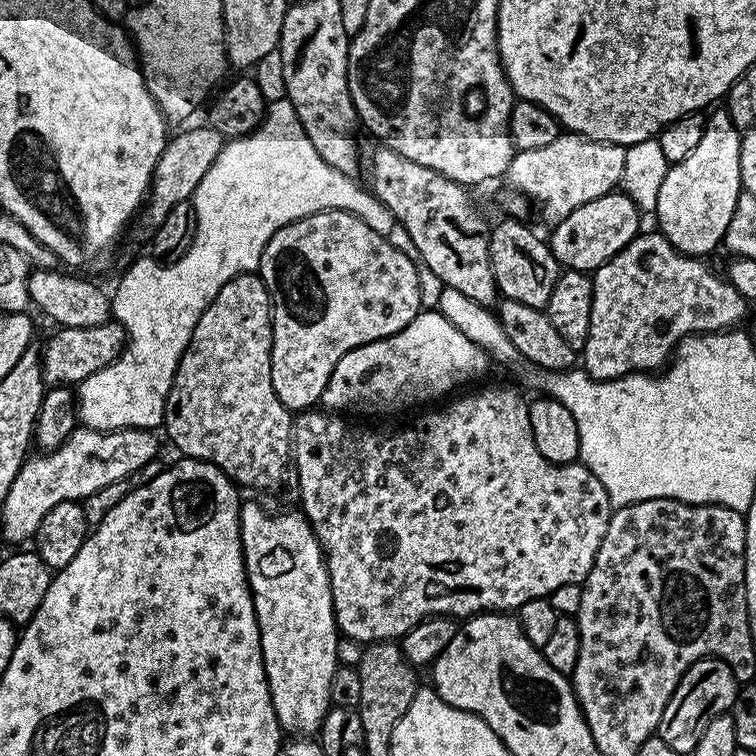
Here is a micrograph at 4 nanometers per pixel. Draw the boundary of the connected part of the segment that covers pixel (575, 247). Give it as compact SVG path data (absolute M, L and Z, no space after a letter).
M622 191L607 192L586 206L578 206L574 214L566 214L562 222L551 229L550 247L561 269L573 272L593 273L606 263L614 254L618 254L641 231L642 213L634 202Z

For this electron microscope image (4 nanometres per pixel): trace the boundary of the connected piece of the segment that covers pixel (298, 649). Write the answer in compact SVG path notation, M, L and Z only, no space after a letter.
M260 504L240 505L240 541L244 551L244 568L248 571L248 588L252 591L252 601L256 611L256 621L260 631L260 645L262 646L262 658L264 659L264 669L268 679L268 689L270 698L274 702L274 714L278 718L281 729L288 734L316 734L319 733L322 722L326 718L329 708L332 707L330 698L330 682L334 682L334 674L338 667L338 657L336 654L336 639L338 629L336 626L336 615L332 605L332 587L328 577L328 567L324 565L324 551L320 548L318 538L312 533L312 527L304 517L303 511L296 512L267 512Z

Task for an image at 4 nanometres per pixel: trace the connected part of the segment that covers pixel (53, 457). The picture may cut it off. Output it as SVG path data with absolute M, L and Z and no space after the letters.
M80 426L68 435L66 442L62 442L62 446L58 446L53 452L36 454L40 456L33 455L25 460L2 502L5 538L10 543L16 544L12 546L23 545L20 544L23 540L31 541L35 537L42 518L47 512L54 510L58 502L83 501L84 497L94 494L94 490L102 490L102 486L110 486L110 482L118 482L134 474L134 470L142 470L142 466L157 459L159 452L156 451L159 450L160 444L156 441L156 435L155 431L147 428L117 428L114 432L100 432L96 428Z

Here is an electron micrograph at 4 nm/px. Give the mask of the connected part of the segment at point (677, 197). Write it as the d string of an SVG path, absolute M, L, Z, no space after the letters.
M720 110L704 122L704 133L698 146L682 162L671 165L658 193L658 206L654 213L659 231L686 256L708 258L724 243L726 226L734 216L734 206L742 195L740 182L741 129L734 126L730 114Z

